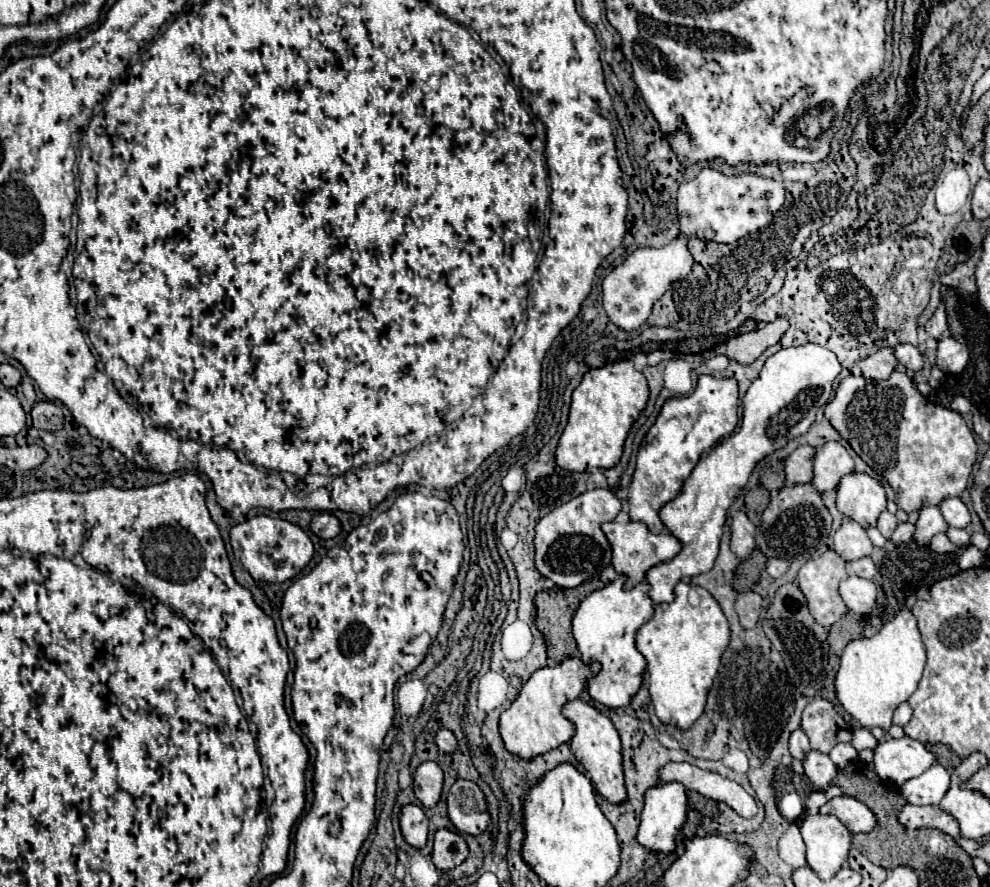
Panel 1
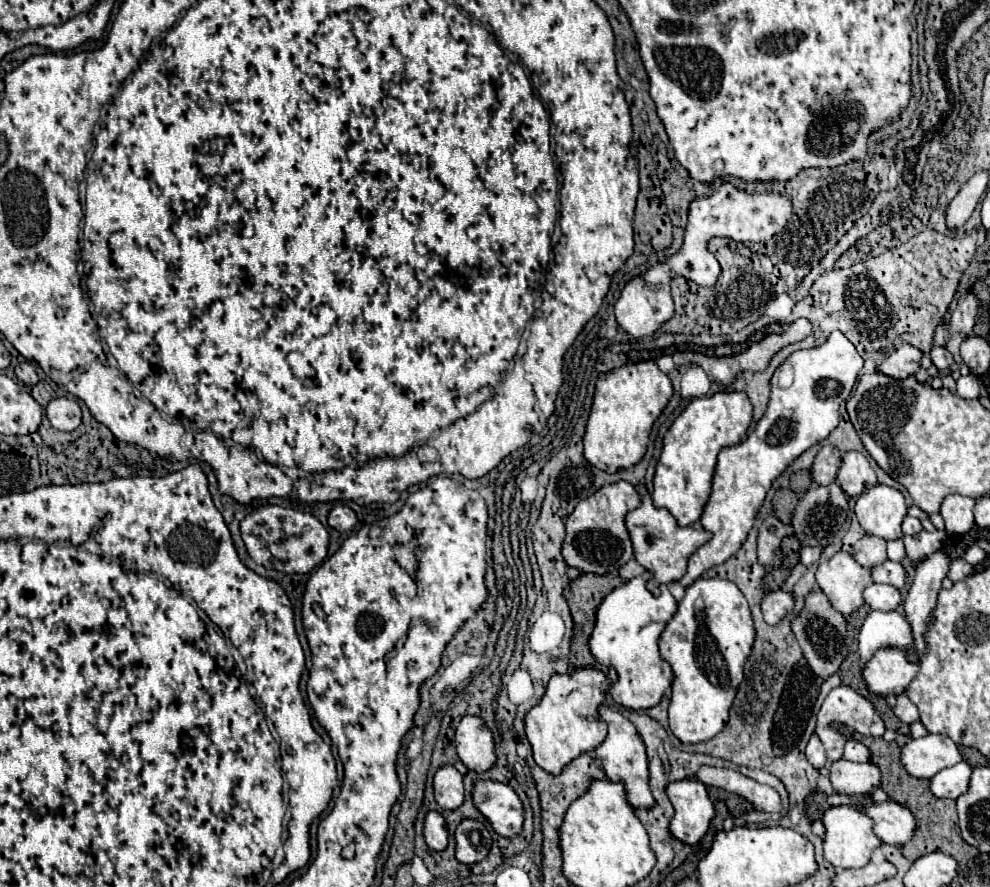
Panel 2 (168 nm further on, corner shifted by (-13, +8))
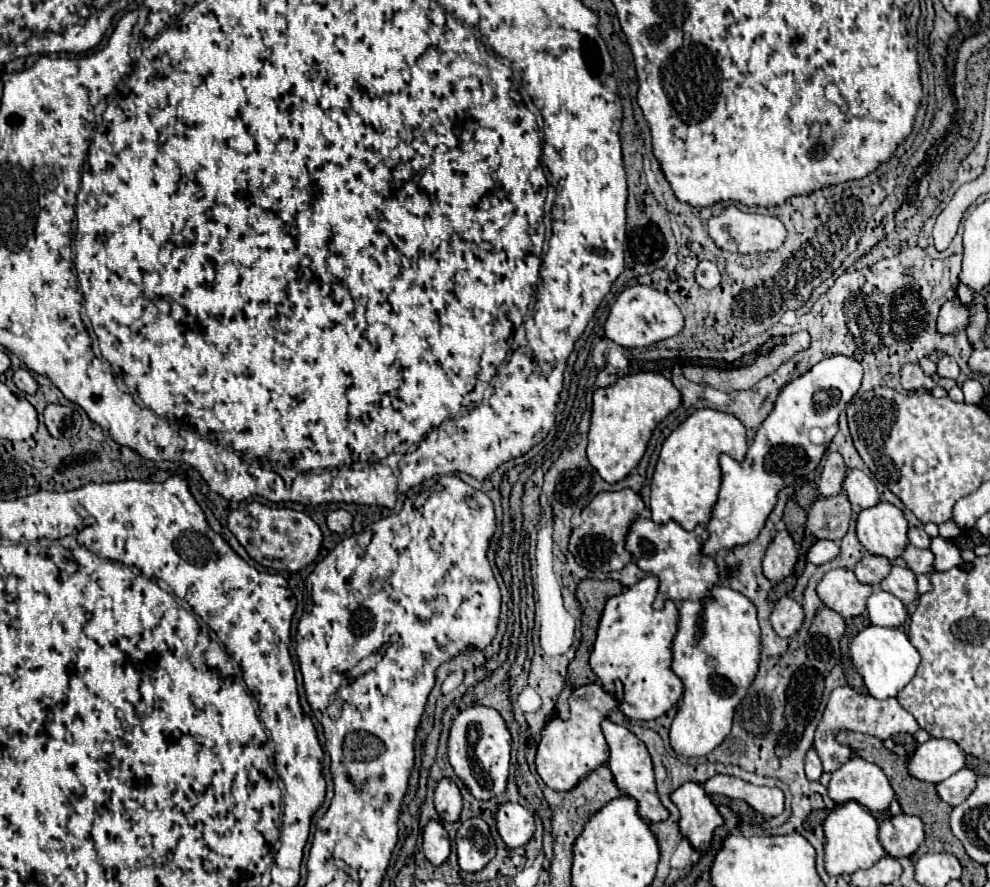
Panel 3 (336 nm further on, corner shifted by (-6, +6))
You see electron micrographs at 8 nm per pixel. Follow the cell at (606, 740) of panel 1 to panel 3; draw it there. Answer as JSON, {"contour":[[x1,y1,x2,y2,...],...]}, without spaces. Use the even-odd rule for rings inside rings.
{"contour":[[608,718,602,720,602,732,604,732,604,738,610,746,608,768,614,774,614,782,622,794,626,794,638,802,638,816,648,820,648,822,660,822,662,818,668,818,668,810,662,806,662,802,658,802,658,794,656,794,656,786,654,786,652,760,650,760,646,746,628,728,614,724]]}

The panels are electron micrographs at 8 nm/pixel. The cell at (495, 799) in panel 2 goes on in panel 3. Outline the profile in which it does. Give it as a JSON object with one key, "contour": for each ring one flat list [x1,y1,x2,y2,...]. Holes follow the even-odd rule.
{"contour":[[502,802,496,810,496,830,508,848,518,848,532,838,534,818,524,806,516,802]]}

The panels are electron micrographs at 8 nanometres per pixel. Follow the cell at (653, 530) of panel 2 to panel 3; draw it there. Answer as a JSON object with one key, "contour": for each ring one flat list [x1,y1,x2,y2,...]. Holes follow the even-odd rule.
{"contour":[[640,516,630,524,626,550,632,554,640,570,654,574,660,580,654,608,660,610,666,600,700,600,710,596,710,588,720,580,720,574,714,558,700,554,700,548,706,540,708,532,704,524,696,526,690,532,682,530,682,526,678,526,674,520,666,524,656,524,650,518]]}

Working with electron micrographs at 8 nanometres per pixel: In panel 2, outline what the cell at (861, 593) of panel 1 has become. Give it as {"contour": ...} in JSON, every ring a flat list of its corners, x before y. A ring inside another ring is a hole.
{"contour":[[871,584,865,588,863,592,865,602,873,608,873,610,881,610,881,612,891,612,901,604,901,594,897,588,889,586,889,584]]}

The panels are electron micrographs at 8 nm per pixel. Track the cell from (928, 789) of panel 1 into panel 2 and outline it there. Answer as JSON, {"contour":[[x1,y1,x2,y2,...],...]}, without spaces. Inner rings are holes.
{"contour":[[963,760,951,768,941,770,937,776,931,778,931,790,937,798,957,800,969,788,969,776,973,768]]}

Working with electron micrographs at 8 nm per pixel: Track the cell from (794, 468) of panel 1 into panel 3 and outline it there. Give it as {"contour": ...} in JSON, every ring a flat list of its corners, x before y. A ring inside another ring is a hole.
{"contour":[[828,452,826,454,826,462,820,474,820,482,818,482,818,492,822,496,834,496,840,492,842,488,842,478,846,476,848,468,844,466,844,460,838,452]]}

